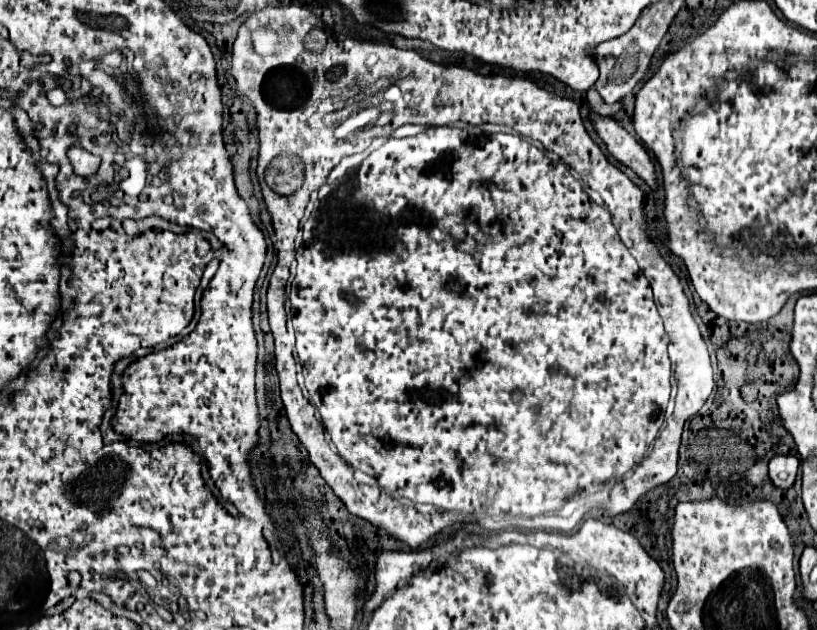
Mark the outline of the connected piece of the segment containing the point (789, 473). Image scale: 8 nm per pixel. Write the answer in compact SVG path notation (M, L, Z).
M792 455L774 457L770 461L770 479L772 479L772 483L776 487L780 487L780 489L792 487L794 479L796 479L798 465L800 465L800 461L796 457L792 457Z

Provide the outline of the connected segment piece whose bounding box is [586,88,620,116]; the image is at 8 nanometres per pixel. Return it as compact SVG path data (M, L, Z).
M591 88L586 94L587 102L590 107L598 114L603 116L612 116L618 109L620 109L620 103L614 103L614 105L605 104L599 94Z

